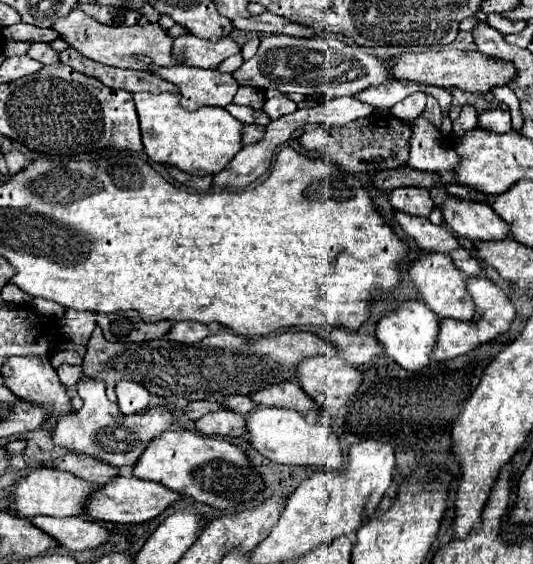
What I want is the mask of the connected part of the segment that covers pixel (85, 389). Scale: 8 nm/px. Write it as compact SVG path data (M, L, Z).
M82 379L78 381L78 389L84 401L82 409L58 417L56 427L50 433L54 445L60 445L72 453L88 455L114 467L132 467L150 437L156 437L156 433L162 433L162 429L174 427L174 417L166 407L152 407L138 415L124 415L116 403L108 401L102 381Z

